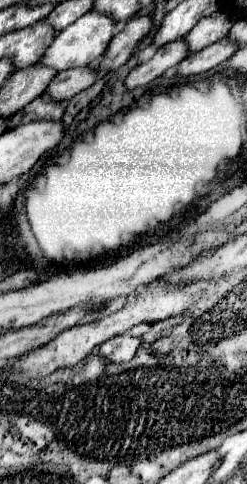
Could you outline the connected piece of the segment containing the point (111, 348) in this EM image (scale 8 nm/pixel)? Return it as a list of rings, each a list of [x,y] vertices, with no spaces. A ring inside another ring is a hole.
[[[130,334],[114,336],[100,346],[100,356],[112,362],[128,362],[134,358],[140,344],[142,344],[140,336],[130,336]]]

